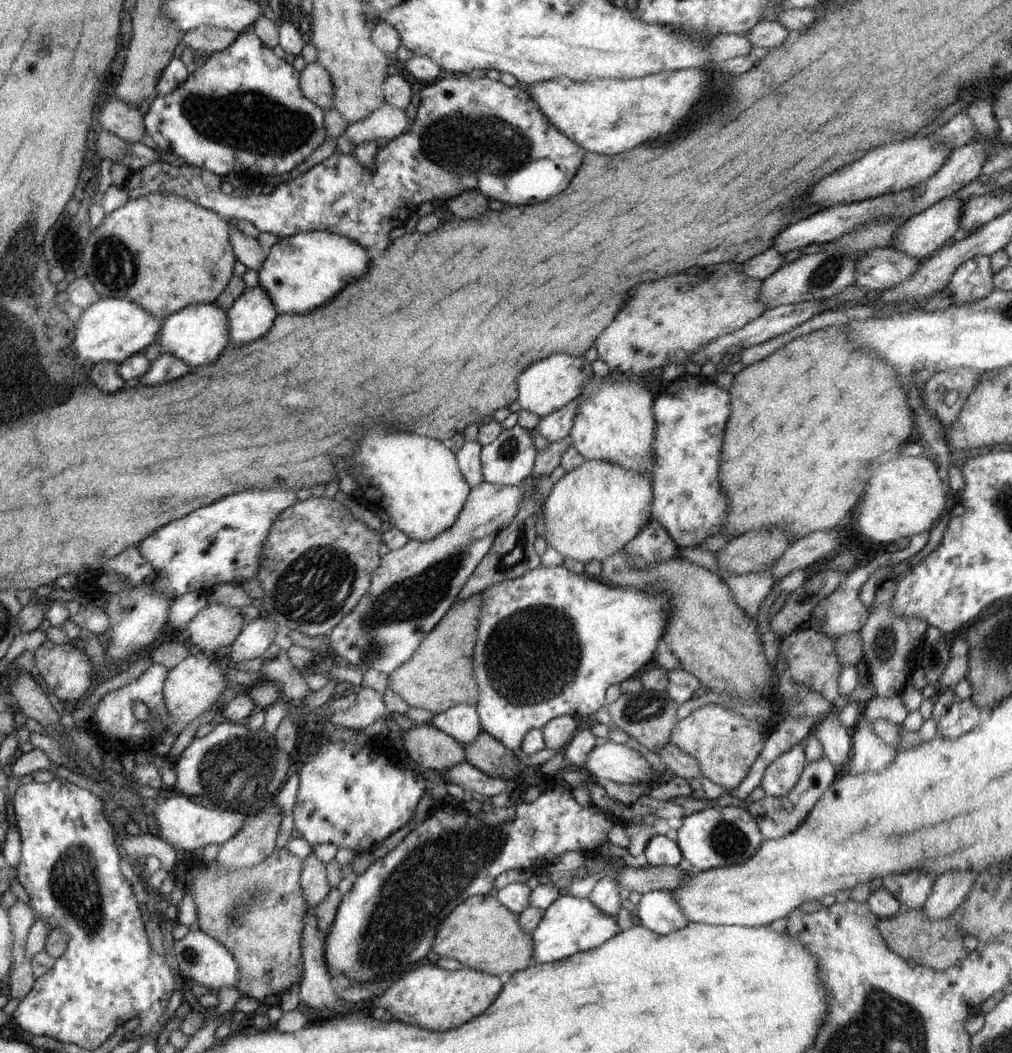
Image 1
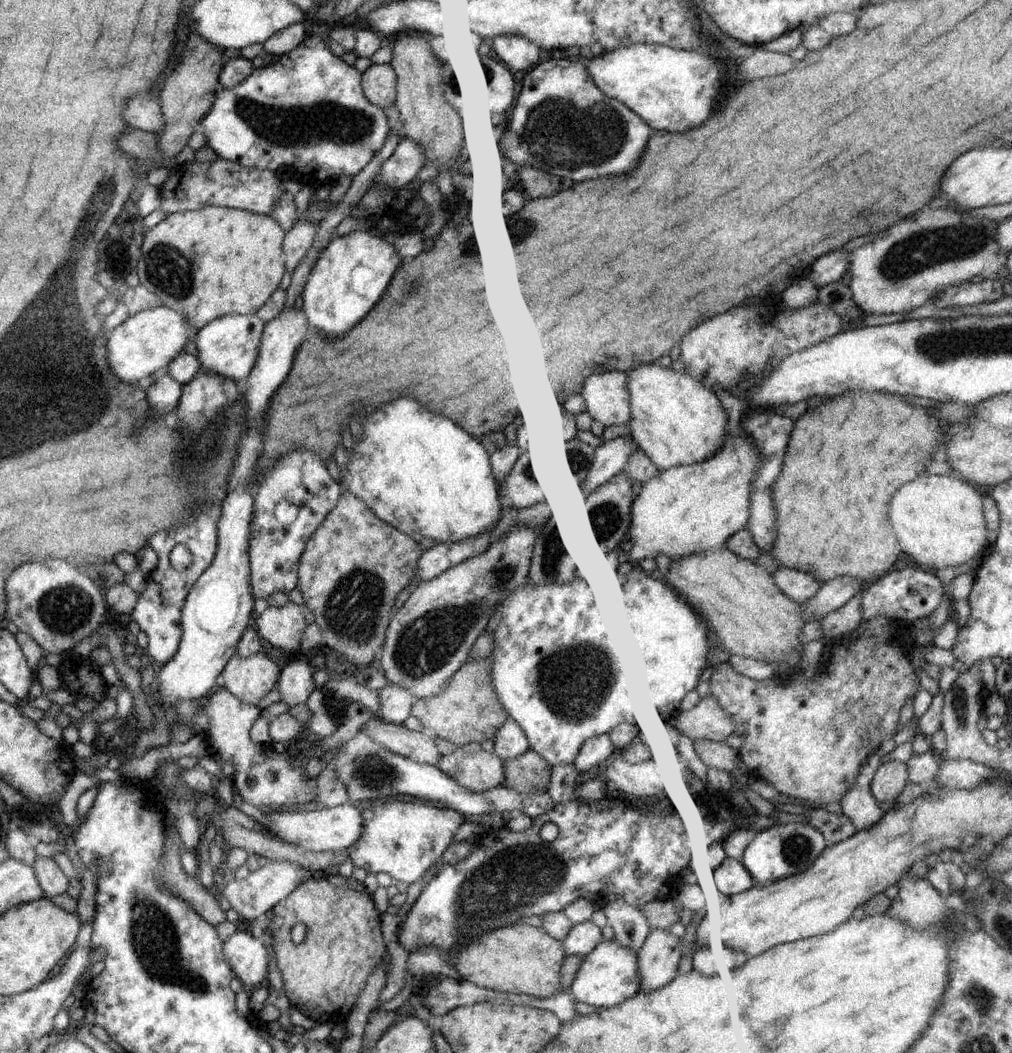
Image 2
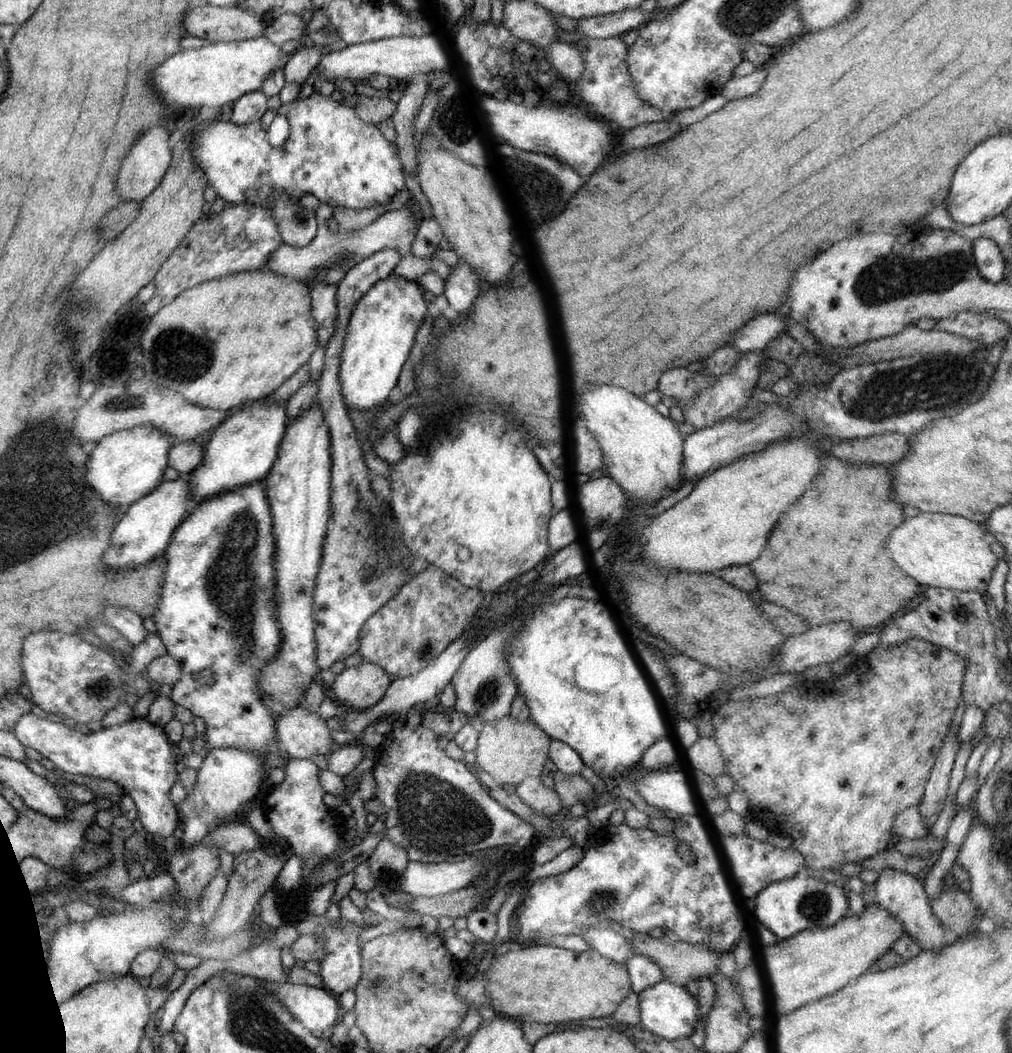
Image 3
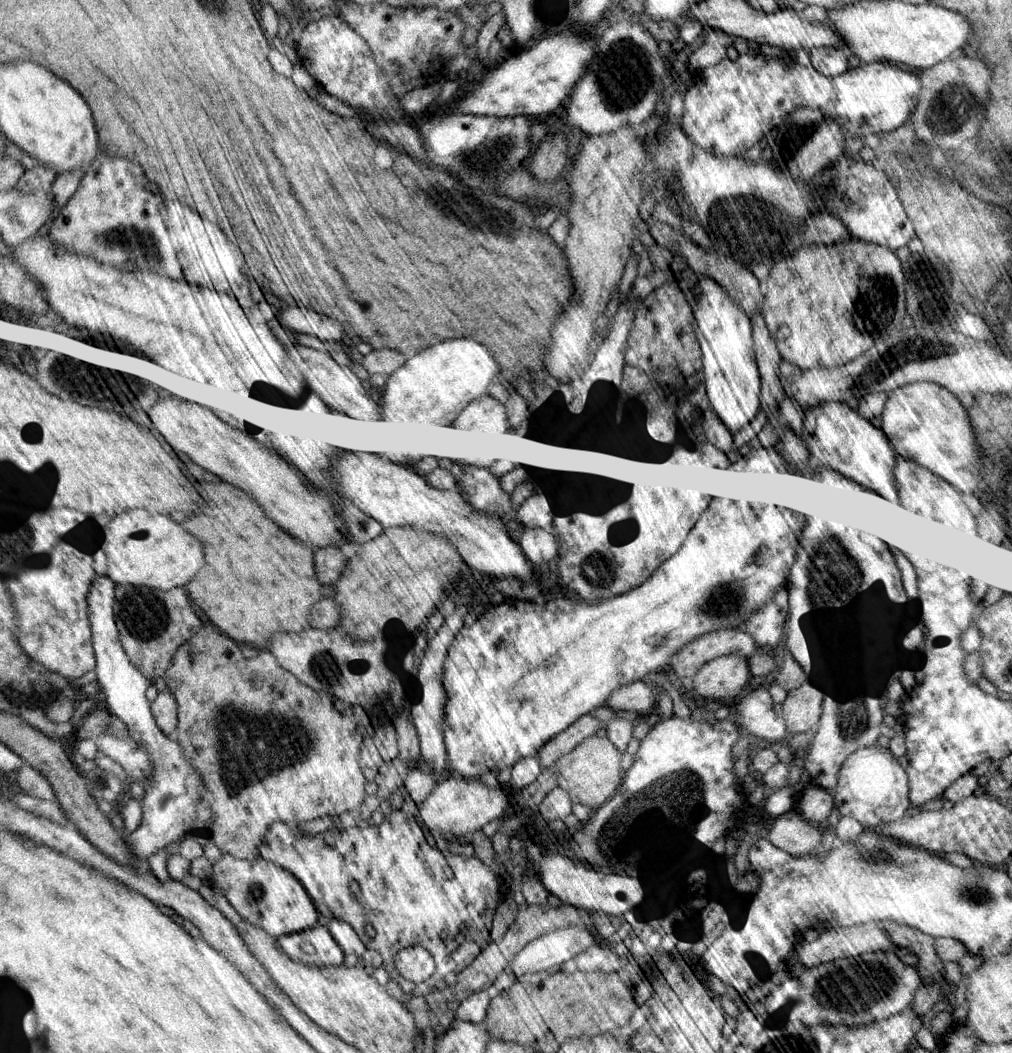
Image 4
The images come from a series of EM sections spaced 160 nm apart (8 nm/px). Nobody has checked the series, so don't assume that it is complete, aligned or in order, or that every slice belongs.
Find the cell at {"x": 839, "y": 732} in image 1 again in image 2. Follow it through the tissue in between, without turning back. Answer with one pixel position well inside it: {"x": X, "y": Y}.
{"x": 922, "y": 768}

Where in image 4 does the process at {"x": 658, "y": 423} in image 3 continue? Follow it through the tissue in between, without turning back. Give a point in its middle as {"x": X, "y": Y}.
{"x": 423, "y": 393}

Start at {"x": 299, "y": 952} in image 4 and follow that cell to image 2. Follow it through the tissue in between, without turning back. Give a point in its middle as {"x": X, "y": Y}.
{"x": 731, "y": 877}

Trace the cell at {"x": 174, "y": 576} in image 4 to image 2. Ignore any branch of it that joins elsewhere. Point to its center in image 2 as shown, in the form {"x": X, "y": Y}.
{"x": 940, "y": 521}

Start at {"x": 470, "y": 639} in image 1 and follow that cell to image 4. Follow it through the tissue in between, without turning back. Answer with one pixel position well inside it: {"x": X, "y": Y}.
{"x": 590, "y": 775}

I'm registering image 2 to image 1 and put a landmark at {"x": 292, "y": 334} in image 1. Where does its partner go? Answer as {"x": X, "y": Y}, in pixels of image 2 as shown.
{"x": 334, "y": 324}

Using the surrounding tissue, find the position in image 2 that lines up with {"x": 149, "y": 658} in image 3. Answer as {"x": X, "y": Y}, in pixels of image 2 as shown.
{"x": 113, "y": 577}

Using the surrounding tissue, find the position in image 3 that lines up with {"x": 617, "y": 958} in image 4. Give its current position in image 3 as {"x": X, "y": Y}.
{"x": 466, "y": 944}

